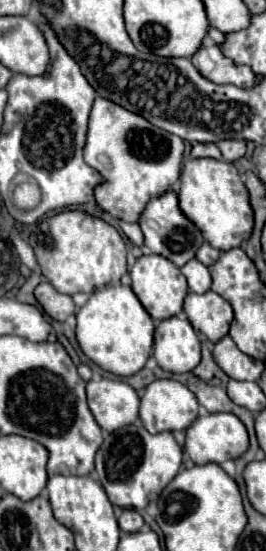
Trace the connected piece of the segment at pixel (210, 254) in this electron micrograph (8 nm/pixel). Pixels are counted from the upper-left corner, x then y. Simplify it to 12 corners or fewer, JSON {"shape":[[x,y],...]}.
{"shape":[[207,242],[197,250],[197,260],[205,266],[217,262],[221,250]]}

